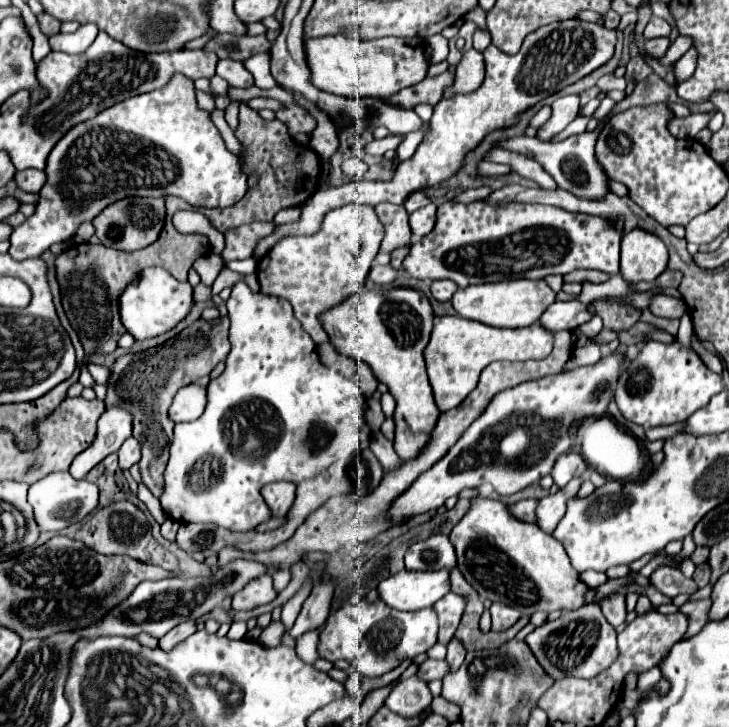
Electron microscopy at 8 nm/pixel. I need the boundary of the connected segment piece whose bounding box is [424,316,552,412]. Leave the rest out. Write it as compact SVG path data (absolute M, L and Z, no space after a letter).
M442 316L434 324L430 342L424 350L428 378L440 412L460 404L476 388L480 372L494 360L540 360L552 352L552 334L540 324L526 328L494 328L462 316Z

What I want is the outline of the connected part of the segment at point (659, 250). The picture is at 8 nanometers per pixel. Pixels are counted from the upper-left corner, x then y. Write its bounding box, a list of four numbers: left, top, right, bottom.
[620,228,668,282]

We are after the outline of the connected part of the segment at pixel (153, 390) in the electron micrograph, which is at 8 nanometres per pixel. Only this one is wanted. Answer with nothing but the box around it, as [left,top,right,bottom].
[106,316,232,496]

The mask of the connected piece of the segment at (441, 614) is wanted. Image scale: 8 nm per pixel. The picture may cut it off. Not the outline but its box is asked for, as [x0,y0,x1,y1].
[432,590,468,646]

